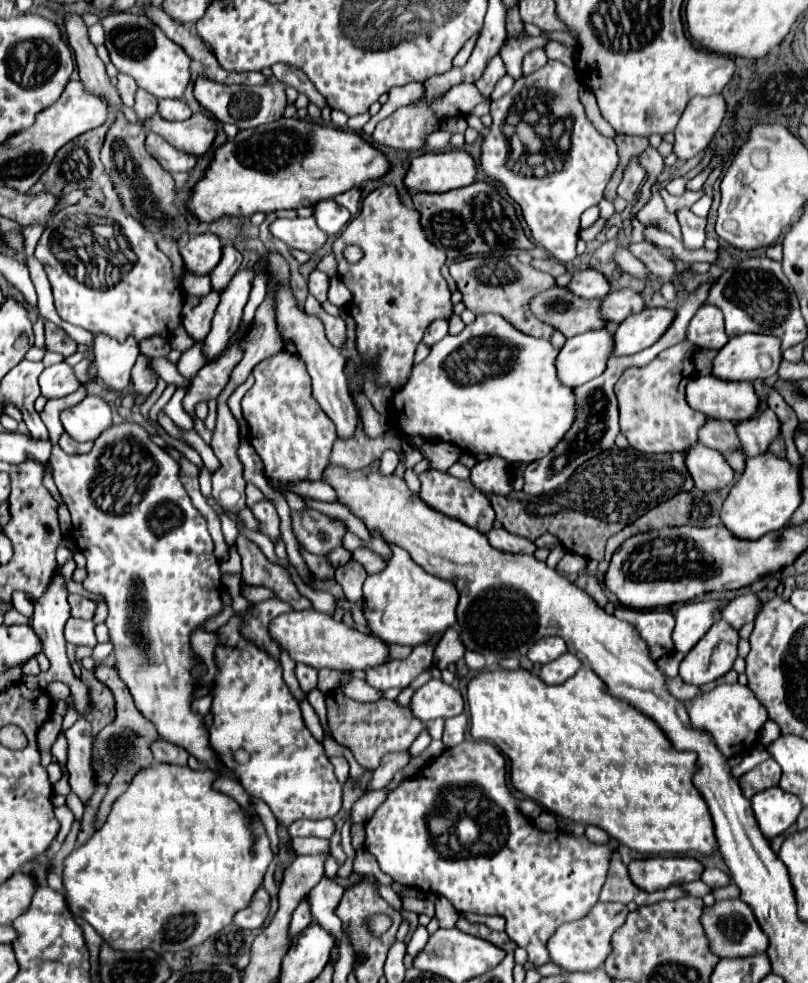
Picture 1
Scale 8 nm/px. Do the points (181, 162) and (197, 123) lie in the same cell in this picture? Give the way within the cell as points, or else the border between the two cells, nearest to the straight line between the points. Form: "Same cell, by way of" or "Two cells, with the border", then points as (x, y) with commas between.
Two cells, with the border (147, 132), (158, 134), (176, 150), (191, 154), (197, 161)

